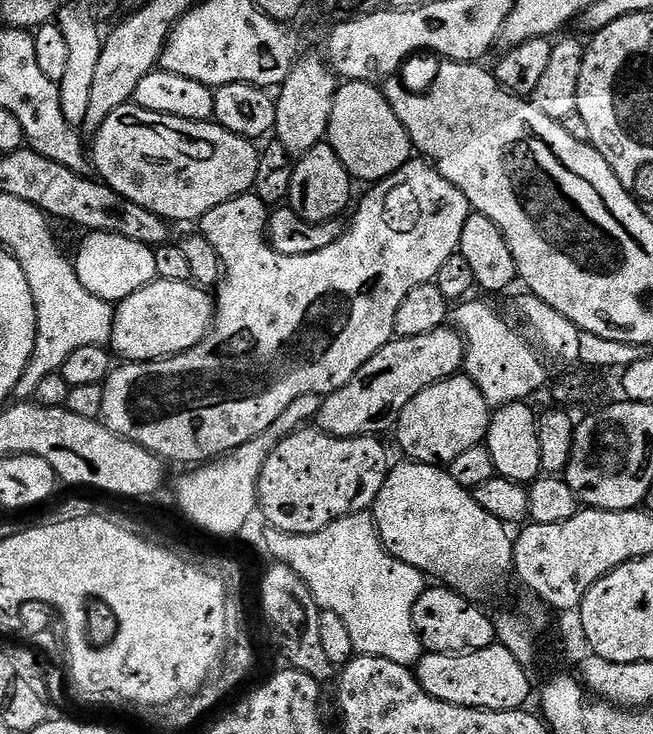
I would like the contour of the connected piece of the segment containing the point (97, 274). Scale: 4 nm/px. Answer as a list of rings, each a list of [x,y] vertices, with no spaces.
[[[93,232],[85,235],[77,256],[74,256],[76,273],[82,286],[94,294],[96,298],[102,298],[111,304],[117,304],[125,300],[130,294],[136,293],[142,286],[158,278],[157,258],[155,249],[146,246],[144,243],[135,242],[122,235],[110,234],[109,232]]]

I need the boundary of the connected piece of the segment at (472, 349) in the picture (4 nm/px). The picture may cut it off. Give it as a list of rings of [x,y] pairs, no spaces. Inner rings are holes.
[[[466,300],[450,313],[449,321],[465,337],[464,372],[483,392],[489,407],[529,399],[546,382],[548,372],[536,351],[486,302]]]

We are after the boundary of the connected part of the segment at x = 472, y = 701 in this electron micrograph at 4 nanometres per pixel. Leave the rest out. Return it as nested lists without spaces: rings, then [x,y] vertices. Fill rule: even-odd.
[[[498,642],[477,652],[429,652],[421,655],[414,671],[426,694],[459,707],[514,711],[527,705],[528,695],[532,692],[532,684],[528,681],[529,669]]]

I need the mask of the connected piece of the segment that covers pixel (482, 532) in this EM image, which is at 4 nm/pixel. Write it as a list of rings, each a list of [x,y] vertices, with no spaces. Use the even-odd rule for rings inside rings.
[[[403,462],[404,464],[400,464],[397,466],[389,467],[388,477],[386,478],[386,482],[382,482],[382,490],[378,490],[378,498],[376,499],[376,503],[372,505],[370,511],[376,522],[376,529],[378,530],[378,534],[380,535],[380,541],[384,544],[384,548],[388,553],[391,554],[396,560],[401,560],[402,562],[406,562],[406,566],[414,566],[414,570],[418,570],[419,572],[423,572],[425,577],[434,579],[433,581],[439,582],[443,587],[452,589],[453,592],[457,592],[459,596],[465,596],[467,600],[473,602],[485,602],[484,600],[492,600],[495,596],[500,596],[504,592],[504,587],[508,584],[508,576],[510,580],[510,573],[513,571],[512,567],[512,545],[514,543],[513,533],[510,531],[509,525],[503,524],[498,518],[494,518],[494,514],[489,514],[488,511],[482,510],[482,506],[478,506],[478,502],[476,501],[475,495],[469,489],[463,488],[462,486],[458,486],[458,482],[454,482],[454,478],[450,478],[450,474],[440,466],[435,464],[417,464],[415,462]]]

